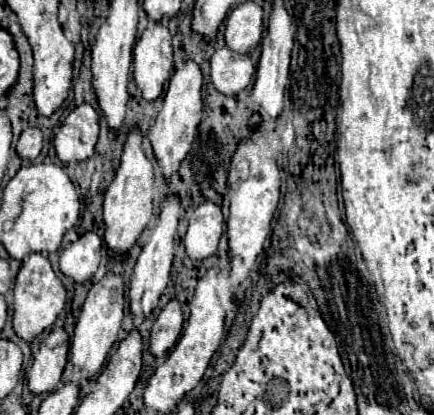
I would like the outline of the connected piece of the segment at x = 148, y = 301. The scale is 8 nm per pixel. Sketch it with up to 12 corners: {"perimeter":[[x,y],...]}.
{"perimeter":[[167,197],[143,245],[129,299],[149,317],[170,281],[179,199]]}

